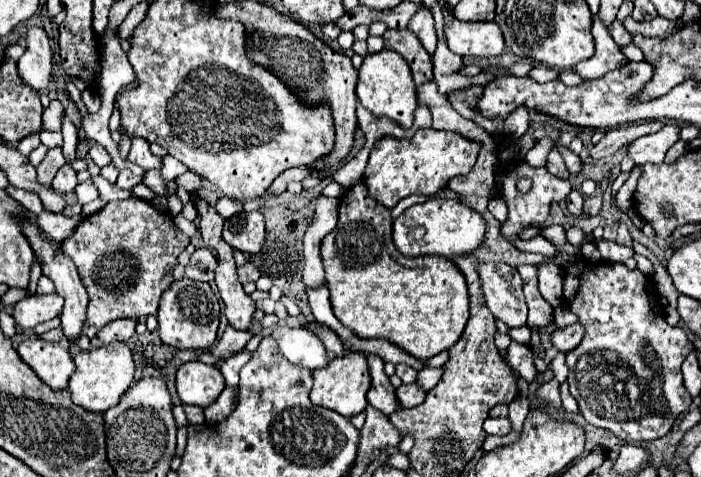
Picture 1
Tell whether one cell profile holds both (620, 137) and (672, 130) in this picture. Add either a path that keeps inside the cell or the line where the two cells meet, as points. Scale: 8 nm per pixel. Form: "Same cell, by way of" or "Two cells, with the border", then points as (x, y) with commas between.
Two cells, with the border (626, 147), (640, 137), (660, 131), (664, 121)

